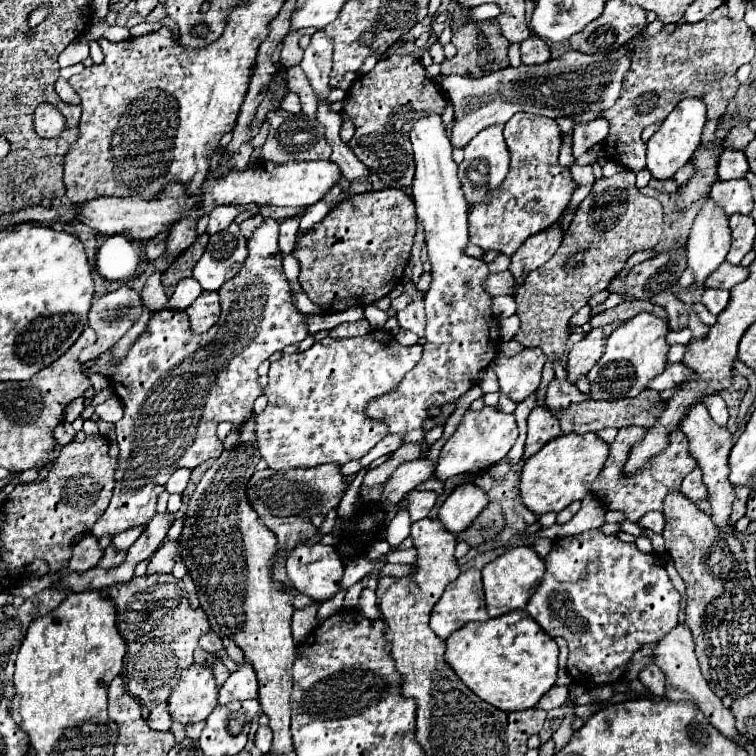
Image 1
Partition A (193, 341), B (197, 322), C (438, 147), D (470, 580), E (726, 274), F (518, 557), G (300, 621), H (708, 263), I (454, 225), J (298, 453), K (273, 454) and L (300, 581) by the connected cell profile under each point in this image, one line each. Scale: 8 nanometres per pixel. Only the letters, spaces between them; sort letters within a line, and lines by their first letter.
A
B
C I
D
E
F
G
H
J K
L

